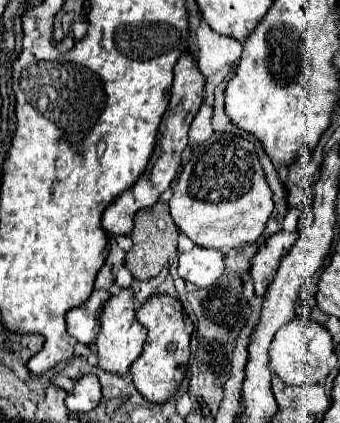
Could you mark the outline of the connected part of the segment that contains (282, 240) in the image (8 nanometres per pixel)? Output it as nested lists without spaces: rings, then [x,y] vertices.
[[[279,231],[279,233],[271,235],[265,241],[265,245],[257,251],[257,255],[251,261],[251,277],[255,283],[255,295],[259,295],[259,297],[265,295],[281,257],[285,257],[287,249],[293,245],[295,239],[297,239],[297,233]]]

